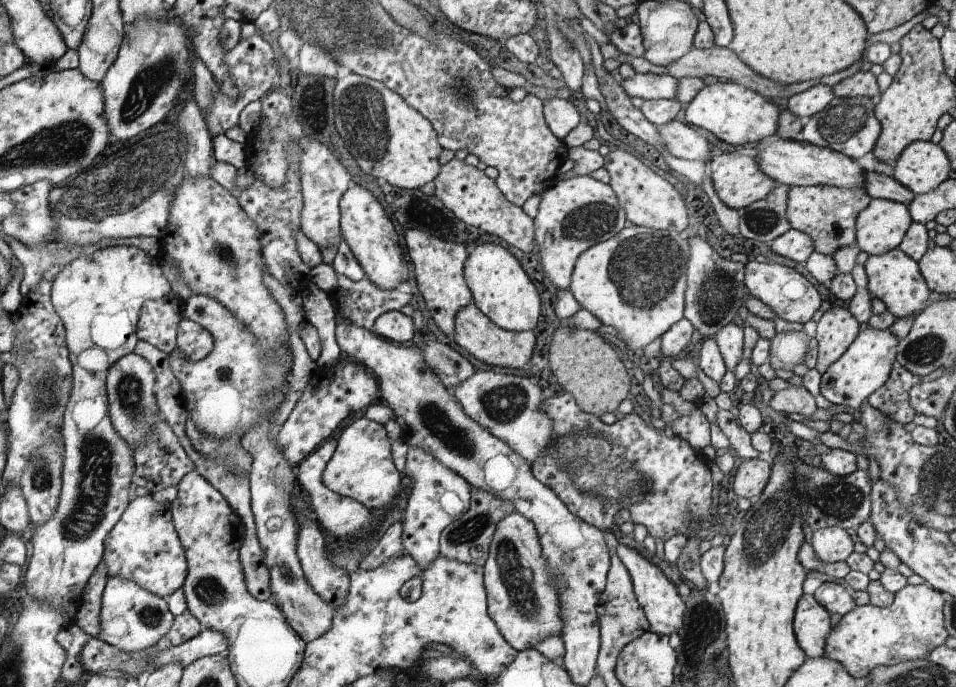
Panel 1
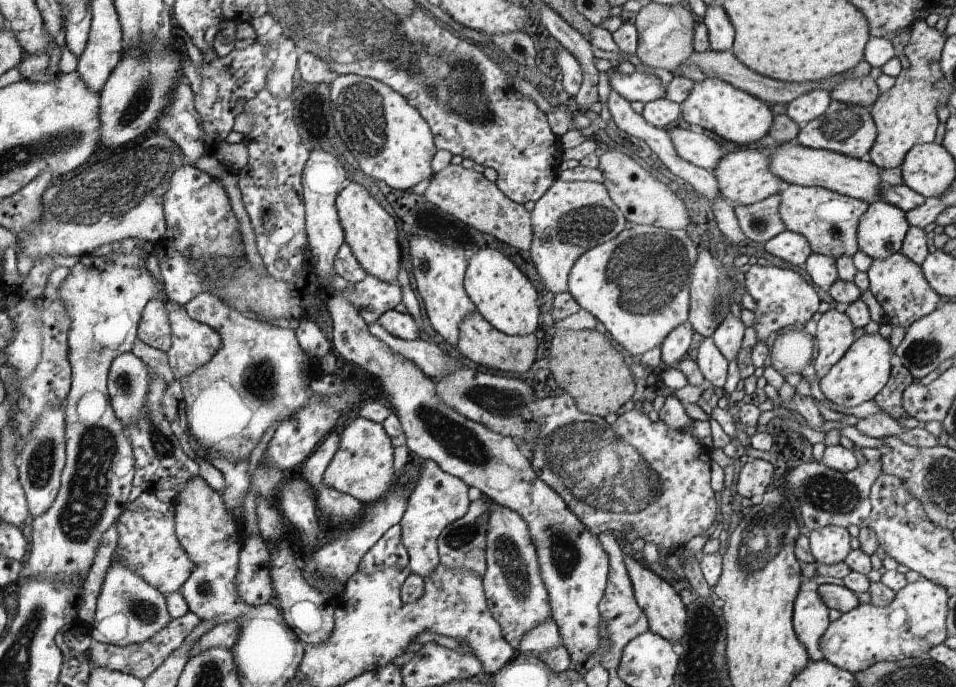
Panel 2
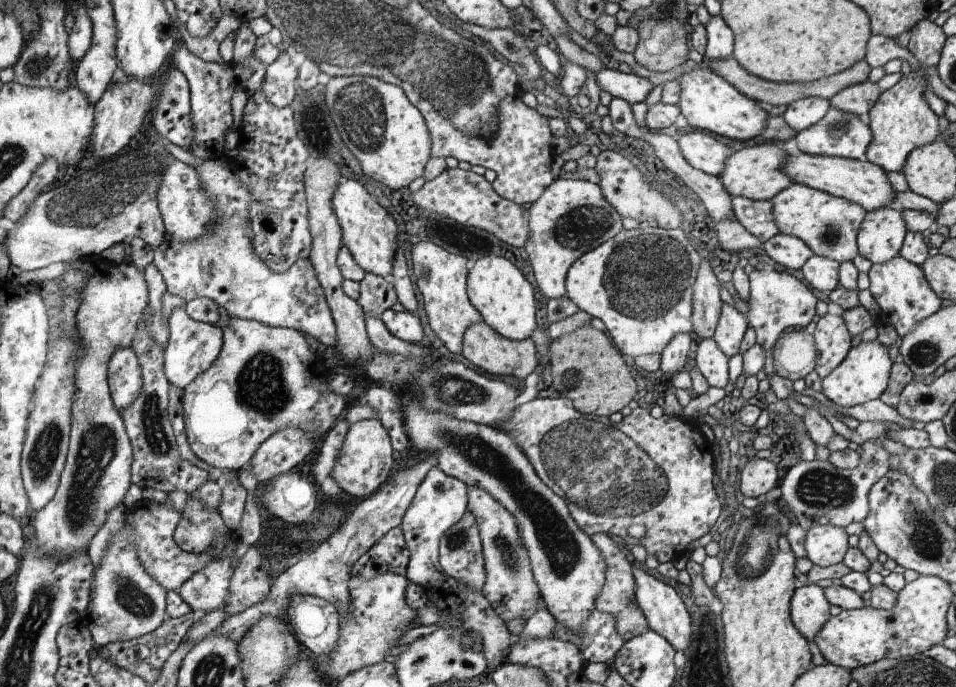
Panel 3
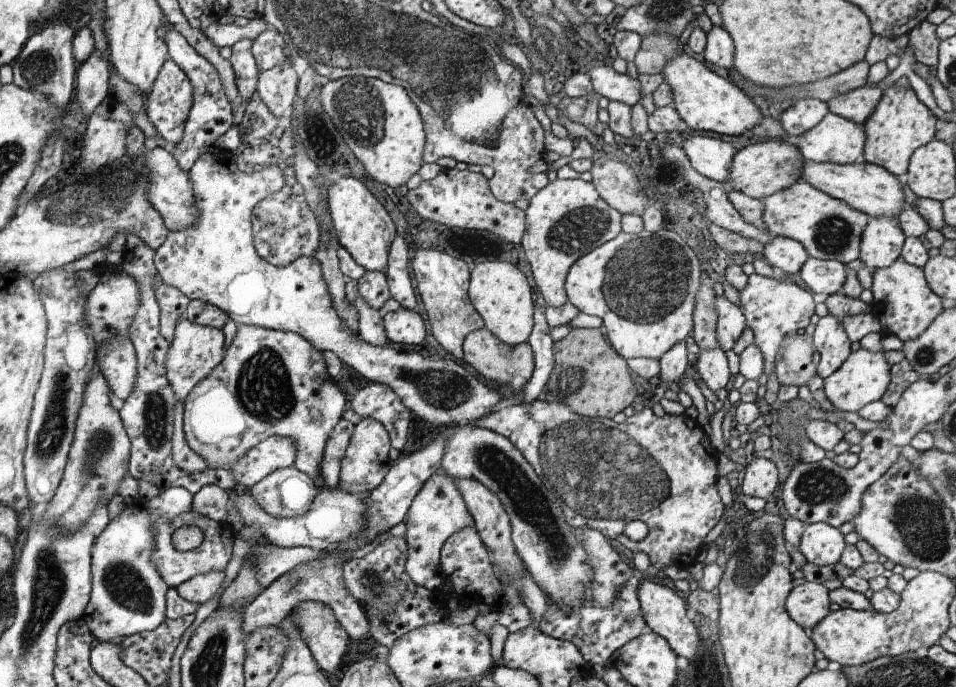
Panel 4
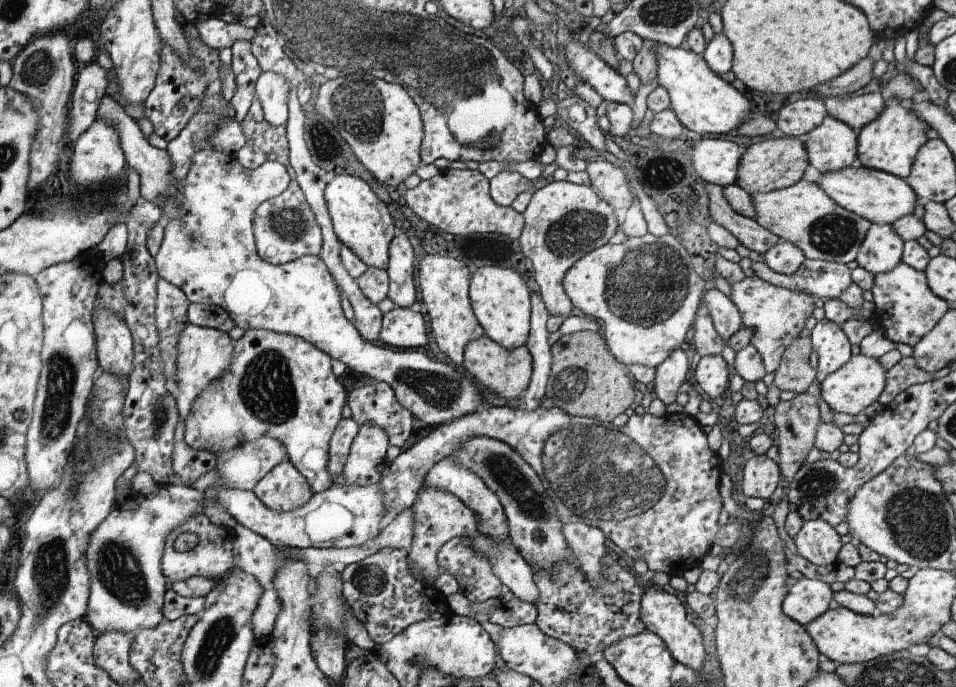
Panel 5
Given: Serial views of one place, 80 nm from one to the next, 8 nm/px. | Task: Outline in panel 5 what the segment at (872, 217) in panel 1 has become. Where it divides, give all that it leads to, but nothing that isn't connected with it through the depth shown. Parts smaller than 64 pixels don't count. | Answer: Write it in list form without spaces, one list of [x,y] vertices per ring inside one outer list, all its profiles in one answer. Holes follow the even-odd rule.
[[[871,223],[855,260],[874,275],[888,272],[902,261],[904,243],[892,224]]]

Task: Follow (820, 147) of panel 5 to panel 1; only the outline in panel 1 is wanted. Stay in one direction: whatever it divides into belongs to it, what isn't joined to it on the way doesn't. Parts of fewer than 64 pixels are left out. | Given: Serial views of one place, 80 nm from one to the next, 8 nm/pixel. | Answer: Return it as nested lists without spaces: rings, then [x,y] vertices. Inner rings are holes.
[[[852,95],[848,98],[835,96],[824,110],[805,120],[800,140],[837,150],[851,159],[864,156],[875,147],[882,132],[880,121],[875,117],[875,103],[876,99],[862,95]]]

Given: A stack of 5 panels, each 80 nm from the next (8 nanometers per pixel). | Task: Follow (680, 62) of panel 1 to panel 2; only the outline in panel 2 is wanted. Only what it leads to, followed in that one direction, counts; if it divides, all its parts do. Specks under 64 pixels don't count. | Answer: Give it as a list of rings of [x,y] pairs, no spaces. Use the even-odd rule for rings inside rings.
[[[706,50],[706,52],[692,52],[692,56],[688,56],[688,60],[684,60],[684,66],[698,66],[702,73],[706,77],[722,79],[723,82],[734,86],[738,90],[742,90],[754,98],[762,100],[762,102],[768,104],[774,104],[778,109],[782,109],[783,105],[796,100],[798,96],[806,94],[806,92],[812,92],[812,90],[824,90],[830,94],[838,84],[846,82],[846,80],[852,80],[852,78],[862,78],[862,76],[870,75],[872,67],[868,62],[862,60],[850,73],[842,74],[842,76],[835,75],[830,80],[813,81],[806,83],[788,83],[785,81],[778,81],[766,76],[757,74],[754,70],[750,70],[748,66],[745,66],[734,56],[731,51],[726,52],[714,52],[714,50]]]

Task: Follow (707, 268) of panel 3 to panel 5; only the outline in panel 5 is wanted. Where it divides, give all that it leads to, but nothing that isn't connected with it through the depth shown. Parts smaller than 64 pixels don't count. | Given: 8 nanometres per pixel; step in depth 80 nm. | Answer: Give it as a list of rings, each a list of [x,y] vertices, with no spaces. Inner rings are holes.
[[[706,303],[700,305],[696,314],[694,337],[692,338],[692,351],[697,351],[701,357],[717,355],[726,346],[726,341],[716,332],[713,318],[708,312]]]

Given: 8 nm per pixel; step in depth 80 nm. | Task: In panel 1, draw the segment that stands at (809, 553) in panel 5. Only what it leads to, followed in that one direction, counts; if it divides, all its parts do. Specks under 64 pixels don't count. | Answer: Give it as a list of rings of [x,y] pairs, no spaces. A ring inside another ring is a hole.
[[[826,527],[813,531],[812,544],[824,563],[845,561],[854,551],[854,542],[846,529]]]

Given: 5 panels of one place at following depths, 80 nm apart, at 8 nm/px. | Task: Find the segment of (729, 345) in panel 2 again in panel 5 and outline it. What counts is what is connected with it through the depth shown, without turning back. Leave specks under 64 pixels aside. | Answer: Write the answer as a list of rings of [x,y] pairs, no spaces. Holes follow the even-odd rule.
[[[718,289],[709,290],[704,294],[708,312],[713,318],[716,332],[727,341],[739,332],[742,324],[742,315],[733,299],[728,298]]]

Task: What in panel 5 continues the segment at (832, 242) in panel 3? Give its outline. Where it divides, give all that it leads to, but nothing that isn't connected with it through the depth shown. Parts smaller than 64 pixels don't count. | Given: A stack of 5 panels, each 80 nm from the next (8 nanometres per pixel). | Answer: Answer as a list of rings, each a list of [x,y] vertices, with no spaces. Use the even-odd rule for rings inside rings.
[[[800,179],[796,184],[785,189],[773,190],[769,193],[756,193],[751,196],[757,217],[755,221],[764,228],[772,231],[777,237],[786,239],[798,245],[806,259],[848,264],[857,257],[860,245],[870,228],[871,222],[859,214],[847,211],[843,206],[834,202],[816,183]]]

